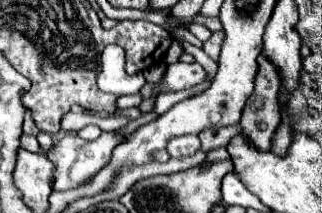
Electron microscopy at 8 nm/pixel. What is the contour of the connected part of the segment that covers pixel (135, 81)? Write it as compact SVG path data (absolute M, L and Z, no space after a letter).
M107 45L101 55L101 73L97 77L101 91L115 95L129 95L143 89L145 79L141 73L125 73L125 51L119 45Z

